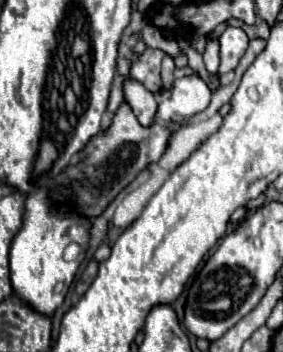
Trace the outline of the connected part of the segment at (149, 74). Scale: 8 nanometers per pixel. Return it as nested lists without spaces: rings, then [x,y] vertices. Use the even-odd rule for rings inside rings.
[[[146,48],[140,58],[136,60],[136,64],[132,64],[130,68],[130,78],[144,84],[150,92],[158,92],[160,90],[160,62],[166,54],[162,50],[154,50],[154,48]]]

